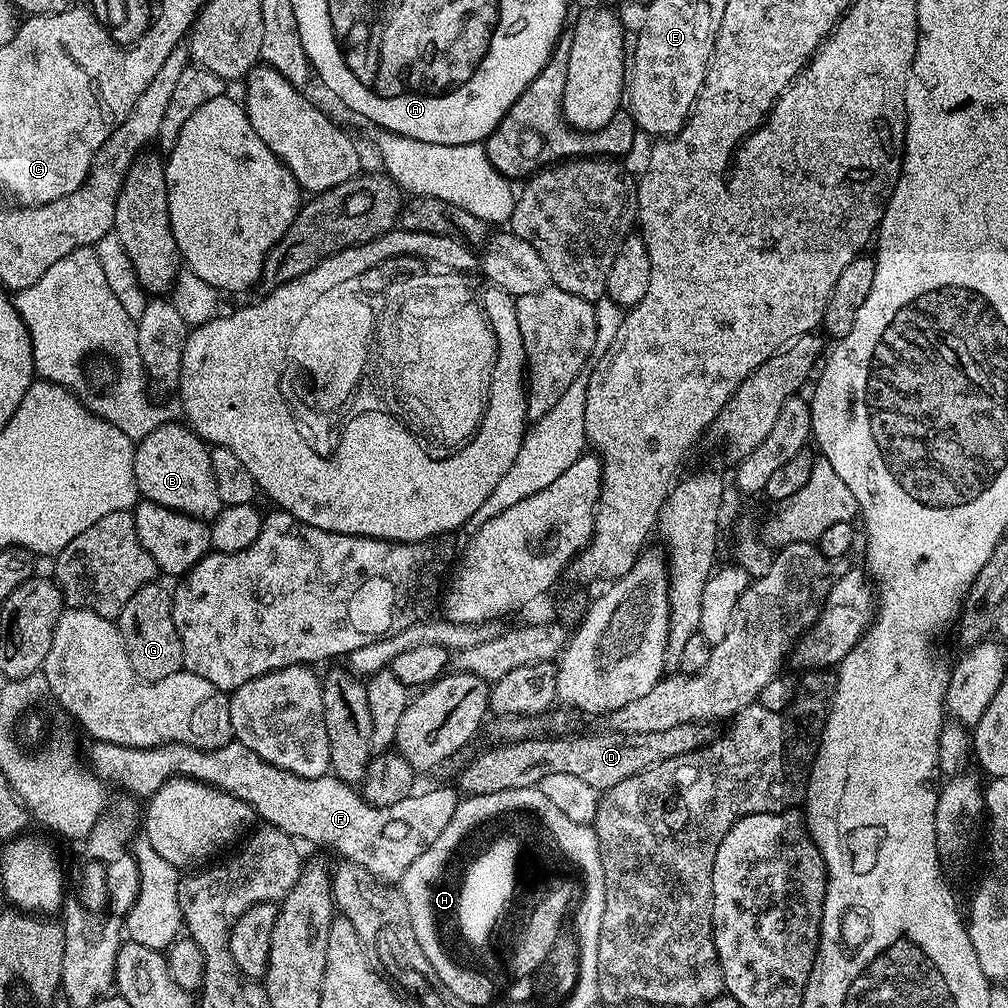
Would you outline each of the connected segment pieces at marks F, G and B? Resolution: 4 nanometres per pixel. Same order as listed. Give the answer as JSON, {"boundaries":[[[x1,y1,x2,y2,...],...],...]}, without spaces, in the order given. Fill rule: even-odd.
{"boundaries":[[[235,738,214,750,185,744,131,748,101,740,89,745,87,763,96,779,105,785,121,788,121,793,133,798,147,798,156,793,158,786,175,776,213,784,215,788,223,788,231,796,249,804,264,824,273,824,300,842,309,840,312,844,325,844,333,848,340,858,365,868,381,882,400,881,414,858,426,854,426,850,434,846,438,834,442,834,450,818,454,818,454,810,461,802,457,789,452,787,417,791,402,798,402,802,374,806,367,804,353,785,337,776,302,778,298,774,290,774,258,758,250,746]],[[160,582,142,586,130,602,121,610,118,627,122,634,122,642,126,650,126,658,139,680,161,680,184,668,182,642,178,638,178,630,174,626,172,613,172,594]],[[184,422,158,426,158,430,150,430,150,434,136,444,134,478,136,491,143,499,205,522,218,515,222,507,209,445]]]}

